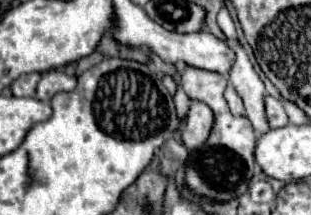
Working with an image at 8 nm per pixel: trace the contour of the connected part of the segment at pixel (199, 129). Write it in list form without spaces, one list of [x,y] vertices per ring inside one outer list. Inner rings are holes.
[[[191,101],[187,113],[187,125],[183,129],[183,143],[187,149],[199,149],[205,139],[209,139],[209,131],[213,129],[213,111],[205,103]]]

